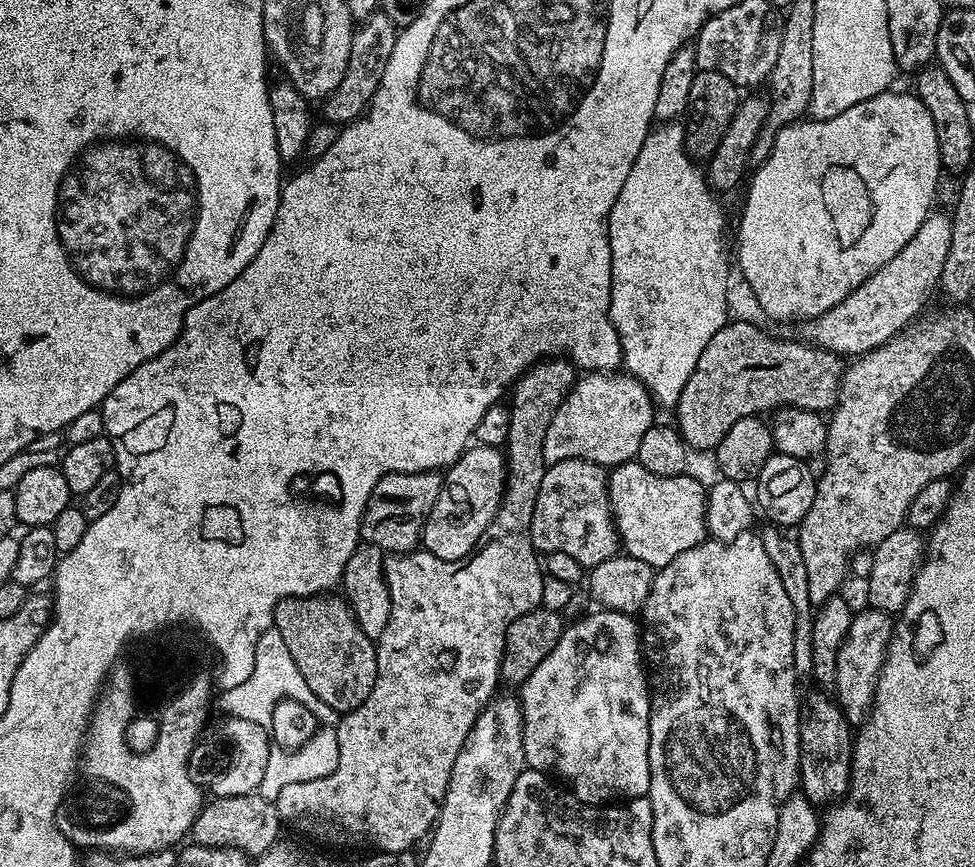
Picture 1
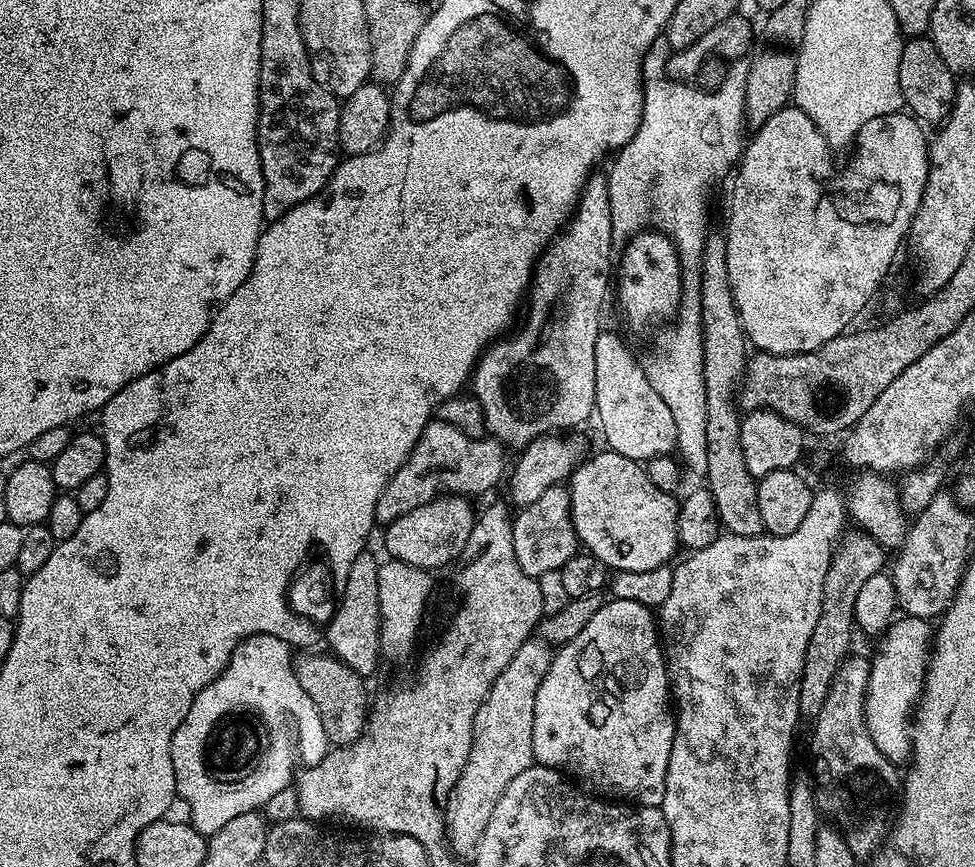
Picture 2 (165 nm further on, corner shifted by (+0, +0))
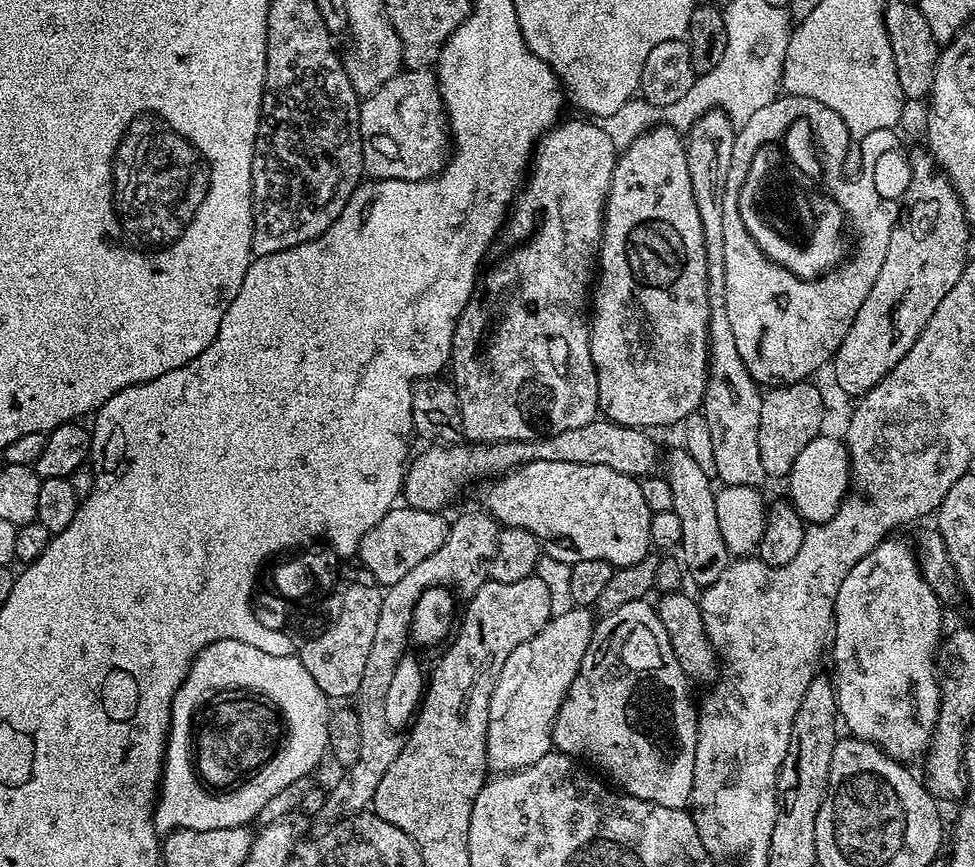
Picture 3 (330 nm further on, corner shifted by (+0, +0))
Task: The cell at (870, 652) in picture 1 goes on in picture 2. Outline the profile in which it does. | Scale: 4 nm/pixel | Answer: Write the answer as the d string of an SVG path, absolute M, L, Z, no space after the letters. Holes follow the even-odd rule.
M901 615L884 629L879 641L881 644L877 646L876 653L871 653L870 656L864 699L866 726L870 730L870 738L874 738L874 746L878 746L878 750L886 754L888 761L897 766L907 765L914 752L914 709L920 702L920 693L924 691L924 675L928 673L933 639L934 628L929 621L917 616Z

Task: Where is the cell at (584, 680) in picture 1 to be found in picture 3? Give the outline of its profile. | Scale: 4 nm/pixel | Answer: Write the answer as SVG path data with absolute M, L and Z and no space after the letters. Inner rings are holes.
M618 606L618 610L595 625L597 637L612 637L597 656L595 647L587 648L584 652L578 674L556 715L552 742L557 752L565 752L567 756L581 761L593 760L601 768L599 771L628 796L658 802L658 806L687 809L694 782L698 708L694 700L692 704L689 678L682 666L678 666L678 658L670 642L658 636L656 640L652 632L645 636L636 632L636 611L633 606Z

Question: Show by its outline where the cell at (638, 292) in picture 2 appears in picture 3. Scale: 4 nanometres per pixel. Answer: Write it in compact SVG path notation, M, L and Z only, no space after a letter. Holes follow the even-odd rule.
M657 126L643 132L629 148L617 155L614 178L610 186L608 201L604 207L604 234L600 237L598 253L598 275L594 280L594 295L590 300L590 358L598 378L598 402L600 412L615 424L627 428L664 428L667 424L679 425L688 416L697 415L704 402L704 391L708 381L708 279L706 278L706 238L702 234L702 218L698 216L698 205L694 202L694 186L690 186L690 166L686 166L685 137L675 128Z

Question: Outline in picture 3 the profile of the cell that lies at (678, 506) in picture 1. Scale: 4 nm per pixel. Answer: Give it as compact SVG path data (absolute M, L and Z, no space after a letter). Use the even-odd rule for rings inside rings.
M530 462L506 473L488 486L484 492L483 511L496 517L503 527L521 528L534 534L536 540L540 541L543 555L558 558L558 562L574 565L598 558L610 562L613 569L617 569L642 562L642 558L650 554L653 512L646 504L640 480L635 476L618 474L618 470L610 470L610 466L586 466L578 462Z

